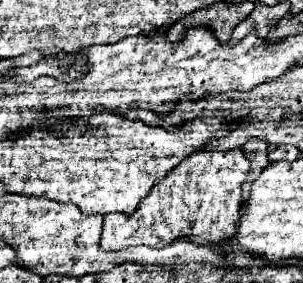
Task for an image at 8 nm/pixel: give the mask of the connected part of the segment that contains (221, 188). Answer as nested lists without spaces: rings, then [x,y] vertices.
[[[240,149],[192,153],[172,173],[154,185],[150,195],[132,215],[104,215],[100,249],[120,251],[130,245],[162,249],[180,237],[188,237],[198,243],[216,243],[224,241],[224,237],[232,237],[232,233],[236,233],[236,221],[240,219],[240,185],[244,183],[248,169],[250,161]]]

